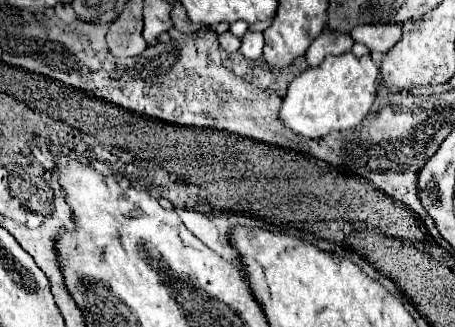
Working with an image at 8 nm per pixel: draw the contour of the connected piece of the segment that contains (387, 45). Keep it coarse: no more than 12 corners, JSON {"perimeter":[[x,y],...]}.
{"perimeter":[[397,24],[357,26],[355,42],[389,52],[401,38]]}

